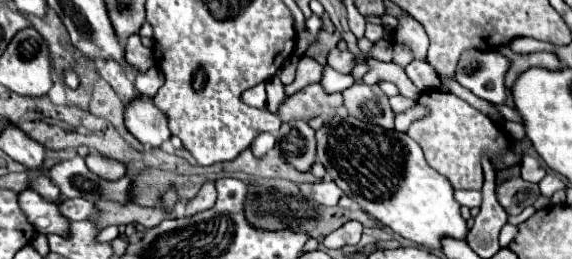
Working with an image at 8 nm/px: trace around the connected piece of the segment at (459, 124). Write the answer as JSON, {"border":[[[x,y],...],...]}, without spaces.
{"border":[[[439,89],[421,93],[419,105],[429,109],[429,115],[423,119],[417,119],[407,129],[407,135],[415,139],[423,153],[427,163],[445,175],[453,189],[477,189],[483,187],[483,169],[481,169],[481,157],[487,155],[491,161],[495,157],[501,157],[503,151],[511,149],[511,137],[501,129],[495,127],[495,121],[491,121],[481,111],[473,109],[467,101],[459,99],[453,93],[443,93]]]}

